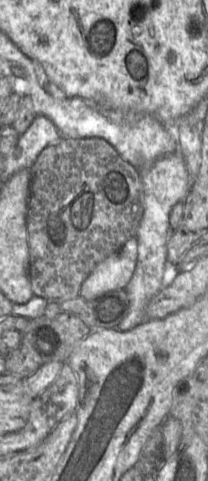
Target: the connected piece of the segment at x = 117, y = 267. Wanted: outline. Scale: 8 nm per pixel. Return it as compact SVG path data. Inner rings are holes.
M129 239L114 255L97 265L82 283L80 296L93 300L103 294L124 289L131 280L138 258L138 241Z

